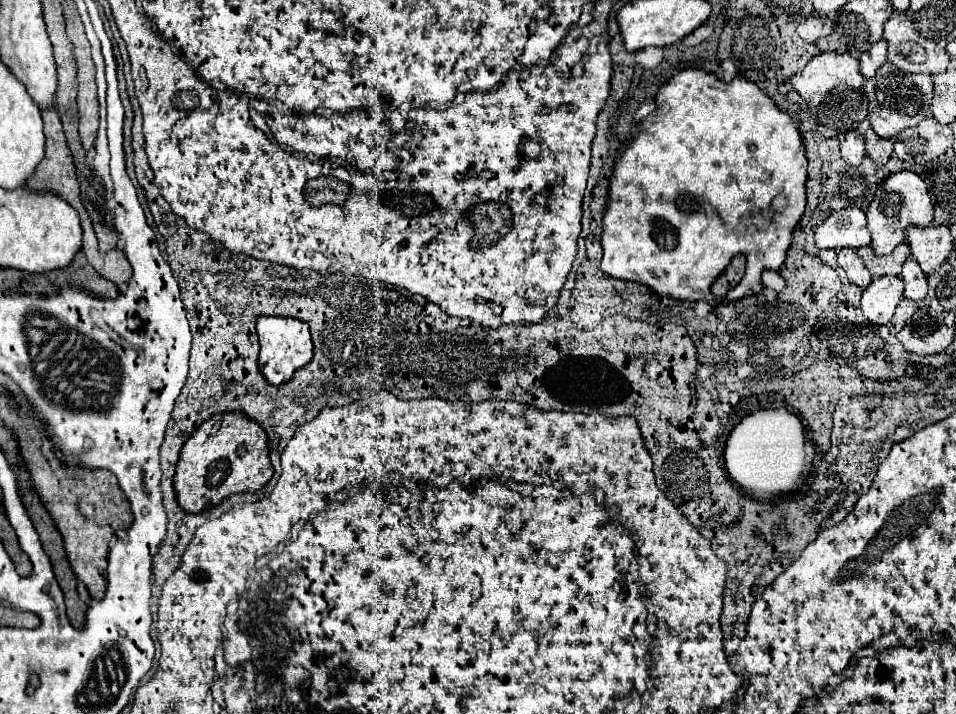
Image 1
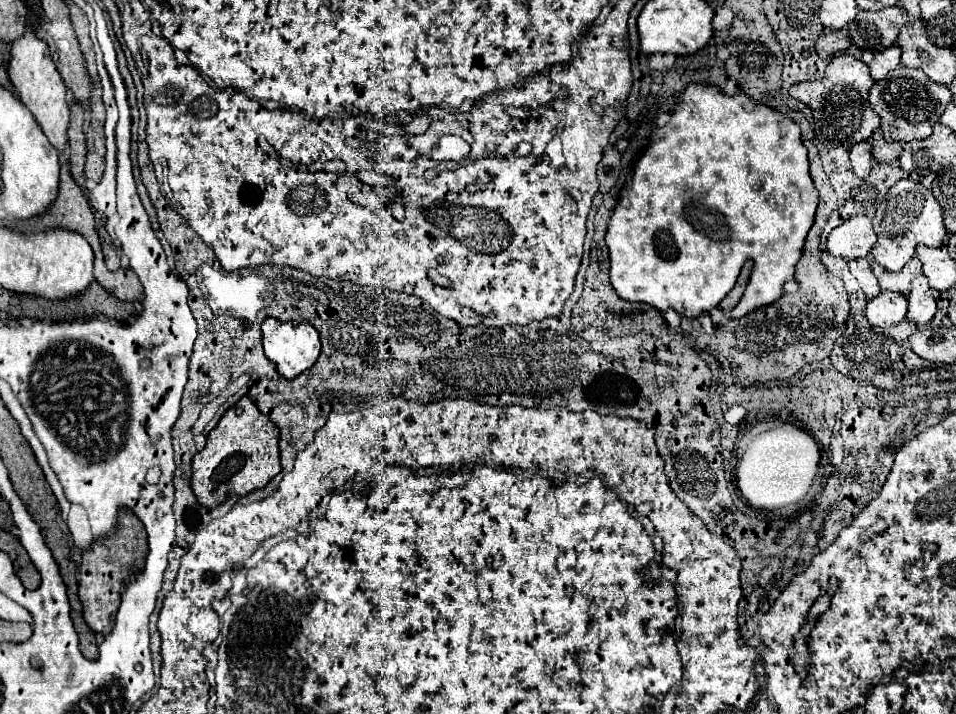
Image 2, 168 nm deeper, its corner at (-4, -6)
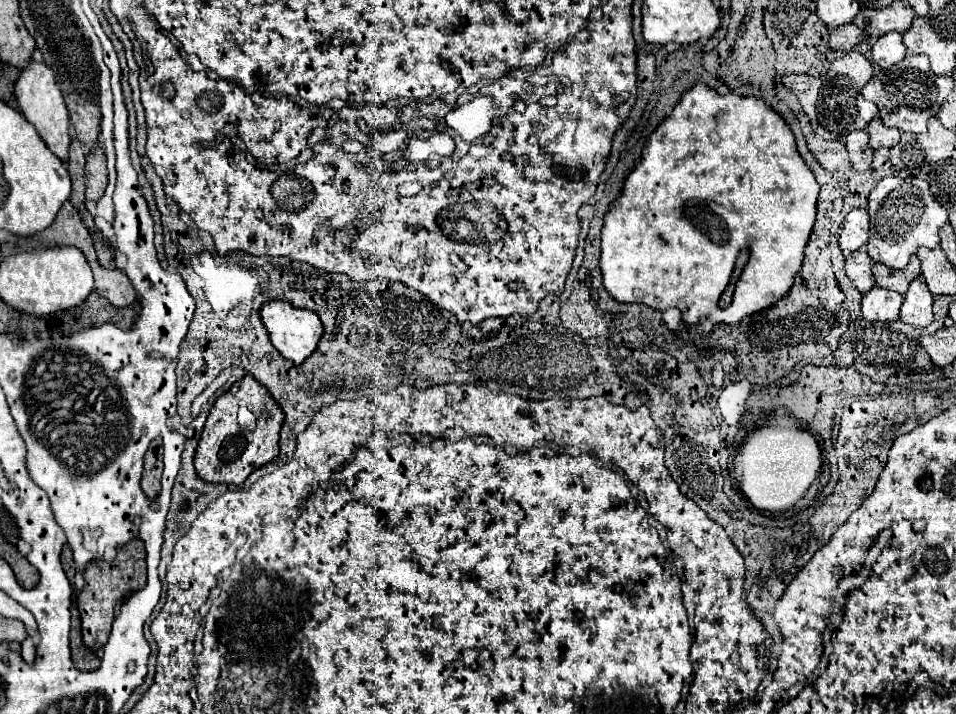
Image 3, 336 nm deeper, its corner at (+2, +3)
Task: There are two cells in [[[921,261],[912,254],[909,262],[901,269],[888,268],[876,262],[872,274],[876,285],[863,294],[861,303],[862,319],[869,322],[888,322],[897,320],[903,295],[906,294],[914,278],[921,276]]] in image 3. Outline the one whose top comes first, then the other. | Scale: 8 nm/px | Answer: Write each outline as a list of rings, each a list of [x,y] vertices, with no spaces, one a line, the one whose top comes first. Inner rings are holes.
[[[912,254],[909,262],[901,269],[888,268],[885,264],[876,262],[872,266],[872,274],[875,277],[876,286],[888,290],[894,290],[898,294],[905,295],[914,278],[921,276],[921,261]]]
[[[875,285],[863,294],[860,302],[862,319],[869,322],[897,320],[900,318],[899,313],[903,301],[903,295],[898,294],[898,292]]]

